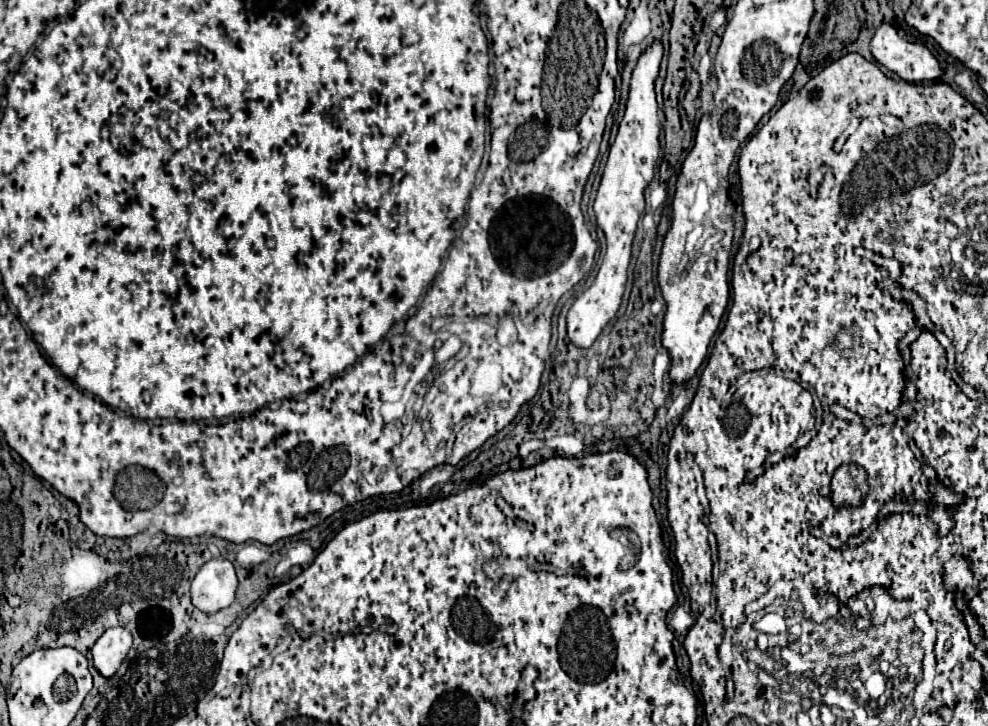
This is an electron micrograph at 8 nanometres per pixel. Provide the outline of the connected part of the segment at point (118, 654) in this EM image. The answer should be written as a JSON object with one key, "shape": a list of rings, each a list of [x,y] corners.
{"shape":[[[122,626],[108,628],[92,648],[94,668],[104,678],[112,678],[120,668],[120,664],[126,660],[130,648],[132,648],[132,634],[126,628]]]}

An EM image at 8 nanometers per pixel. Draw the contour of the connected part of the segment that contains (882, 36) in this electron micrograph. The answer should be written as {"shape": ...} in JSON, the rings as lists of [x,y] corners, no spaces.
{"shape":[[[886,22],[876,30],[870,52],[882,66],[906,82],[932,82],[944,74],[944,68],[924,44],[900,38],[896,28]]]}

